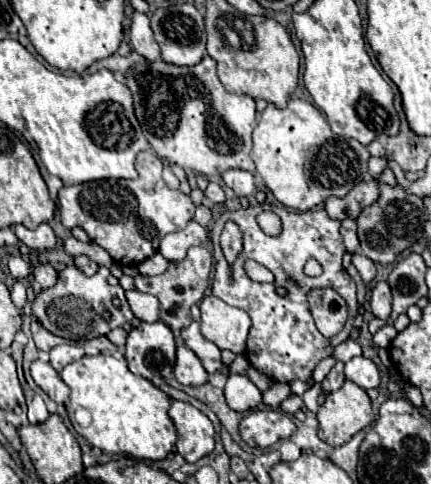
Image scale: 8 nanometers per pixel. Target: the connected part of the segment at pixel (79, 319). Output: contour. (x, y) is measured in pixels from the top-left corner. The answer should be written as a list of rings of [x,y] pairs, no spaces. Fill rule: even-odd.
[[[66,266],[58,274],[58,284],[50,290],[42,290],[36,300],[34,300],[34,314],[42,322],[46,330],[50,330],[56,336],[68,338],[68,340],[86,340],[86,338],[96,338],[104,336],[112,328],[132,328],[132,310],[130,304],[124,296],[124,290],[120,286],[110,286],[106,278],[110,276],[108,268],[100,268],[94,276],[84,276],[78,268]],[[118,296],[122,300],[122,308],[112,306],[112,298]],[[110,312],[110,320],[106,320],[102,314]]]

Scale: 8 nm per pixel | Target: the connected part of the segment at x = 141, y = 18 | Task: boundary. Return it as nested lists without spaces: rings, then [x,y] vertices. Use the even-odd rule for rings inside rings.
[[[134,12],[132,26],[130,26],[130,44],[132,44],[132,50],[138,52],[150,64],[154,60],[162,58],[158,42],[154,40],[154,34],[152,34],[152,28],[150,28],[150,20],[148,20],[146,14]]]

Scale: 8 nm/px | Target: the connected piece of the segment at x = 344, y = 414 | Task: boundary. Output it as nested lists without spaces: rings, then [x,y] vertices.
[[[346,380],[340,390],[336,390],[336,392],[332,392],[332,394],[326,396],[326,400],[324,400],[324,404],[320,406],[320,410],[318,410],[316,416],[318,416],[318,422],[320,422],[320,426],[318,426],[318,436],[320,436],[326,444],[330,444],[330,446],[342,446],[342,444],[346,444],[346,440],[350,440],[358,430],[366,428],[366,426],[374,420],[374,410],[372,410],[372,404],[370,404],[370,398],[368,398],[366,390],[362,390],[358,384]]]

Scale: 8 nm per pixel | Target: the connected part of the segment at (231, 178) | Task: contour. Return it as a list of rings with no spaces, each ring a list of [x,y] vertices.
[[[228,170],[222,174],[226,186],[230,186],[234,190],[236,196],[252,196],[256,192],[256,184],[254,184],[254,176],[252,172],[246,170]]]

